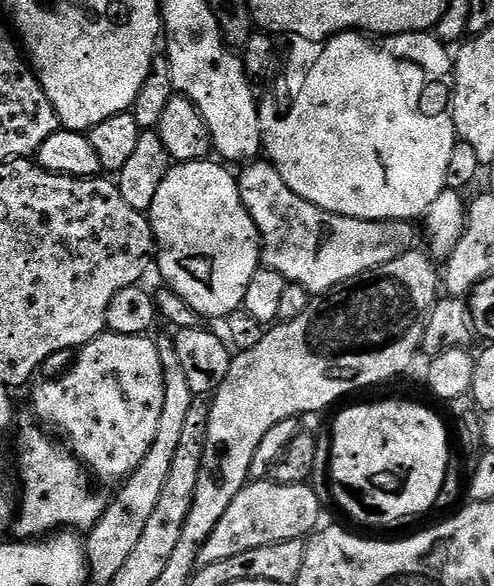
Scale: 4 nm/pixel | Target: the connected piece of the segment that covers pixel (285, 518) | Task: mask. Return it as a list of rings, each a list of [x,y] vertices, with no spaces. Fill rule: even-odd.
[[[274,480],[248,481],[247,486],[233,496],[233,504],[229,504],[225,516],[217,520],[217,528],[209,532],[209,540],[201,544],[197,567],[237,556],[237,552],[246,552],[248,548],[265,548],[265,544],[281,544],[281,540],[306,539],[320,525],[319,513],[323,510],[319,494],[313,487],[311,484],[281,484]]]

